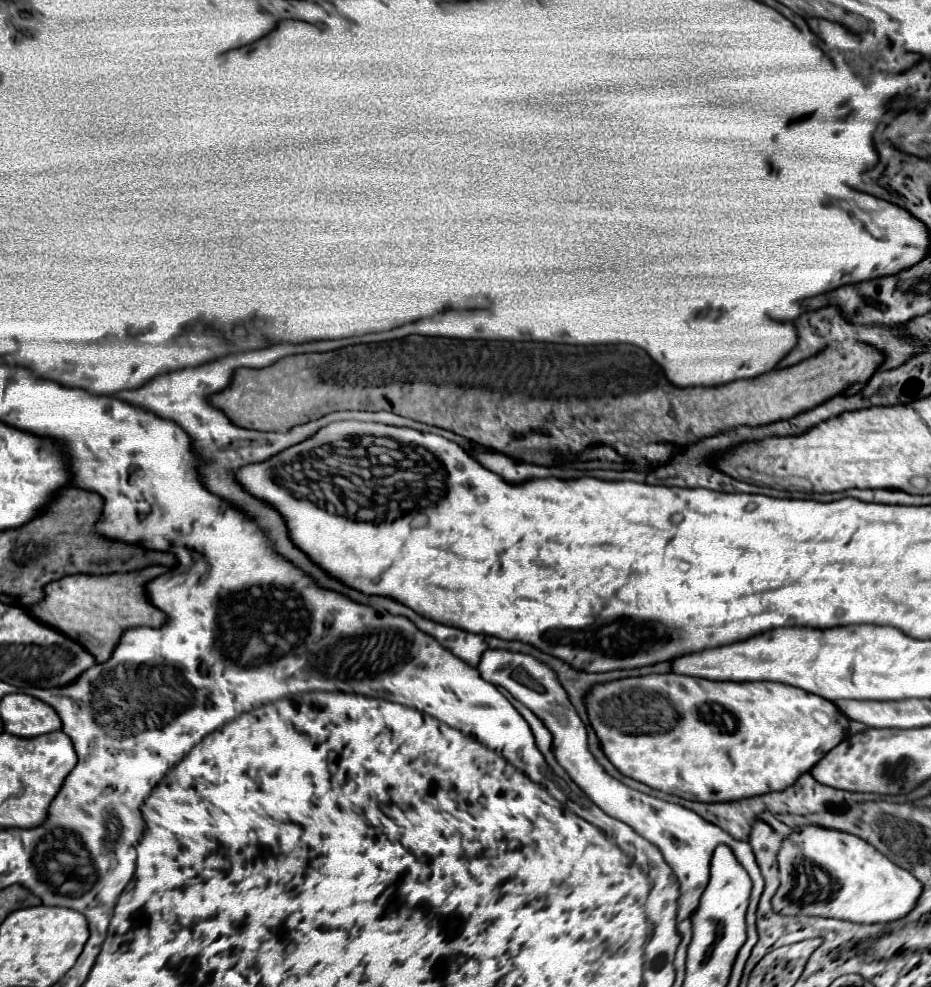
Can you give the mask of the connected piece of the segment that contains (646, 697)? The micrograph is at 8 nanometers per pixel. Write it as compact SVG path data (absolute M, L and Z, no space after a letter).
M674 672L622 678L594 686L586 698L586 708L602 750L624 776L698 802L732 802L786 790L848 736L850 724L834 702L788 684L714 682Z

